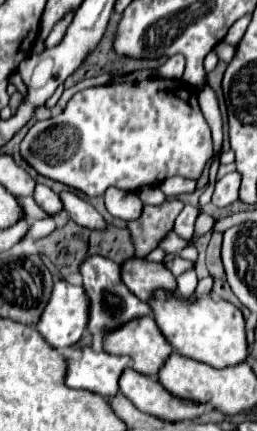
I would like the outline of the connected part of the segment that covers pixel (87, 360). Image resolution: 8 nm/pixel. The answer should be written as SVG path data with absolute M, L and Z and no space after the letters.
M83 348L81 360L67 362L65 384L69 388L101 394L103 398L111 398L119 392L119 378L123 370L131 366L131 358L113 356L105 350L93 352L91 348Z

